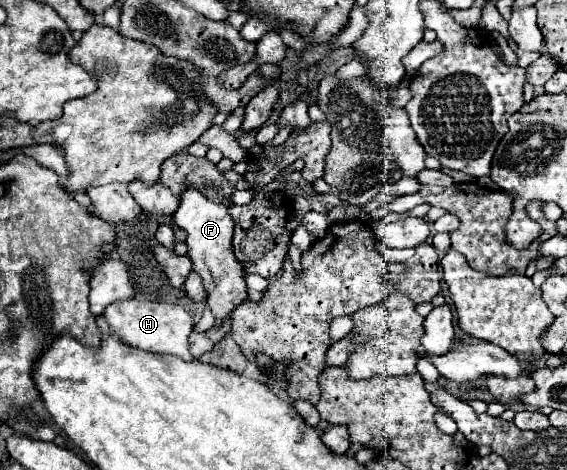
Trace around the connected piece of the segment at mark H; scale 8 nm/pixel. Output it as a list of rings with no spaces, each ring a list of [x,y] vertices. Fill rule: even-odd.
[[[130,298],[126,302],[114,302],[104,312],[106,322],[110,324],[110,332],[116,334],[124,344],[156,352],[156,354],[174,354],[182,360],[192,360],[192,354],[188,350],[188,336],[194,328],[192,316],[182,308],[166,302],[142,302],[136,298]]]

